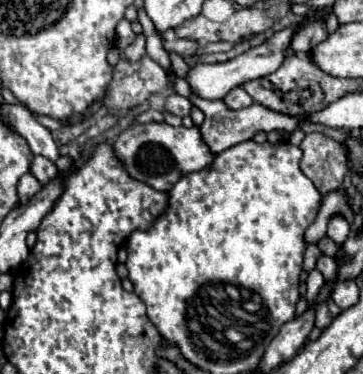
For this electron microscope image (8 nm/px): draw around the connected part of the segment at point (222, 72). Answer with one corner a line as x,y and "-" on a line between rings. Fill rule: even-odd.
299,23
291,25
289,29
283,29
279,33
275,33
269,41
265,41
263,45
259,47
253,47
249,49
247,53
231,59
231,61
225,61
225,63
197,63
195,67
189,69
185,81
187,85
191,87
193,95
201,97
201,99
223,99
231,89
243,85
245,81
251,81
251,79
259,79
259,77
265,77
269,73
273,73
281,61
283,61
283,51
285,47
291,43
291,37
293,37
293,29
297,29

